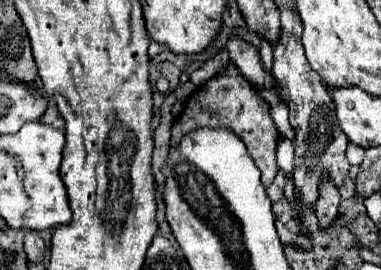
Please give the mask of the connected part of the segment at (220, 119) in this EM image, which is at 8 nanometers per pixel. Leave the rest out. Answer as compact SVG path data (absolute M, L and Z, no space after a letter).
M229 64L219 76L215 76L213 80L209 80L207 84L199 86L195 94L189 96L189 100L185 102L185 110L183 114L175 120L173 124L173 134L171 134L171 150L177 146L177 142L197 130L197 128L219 128L225 126L229 130L233 130L243 144L247 146L249 156L255 160L257 168L261 170L261 182L265 186L269 186L277 174L277 160L275 160L275 152L277 152L277 128L269 116L269 104L251 88L251 84L241 76L241 72L237 70L235 64Z

